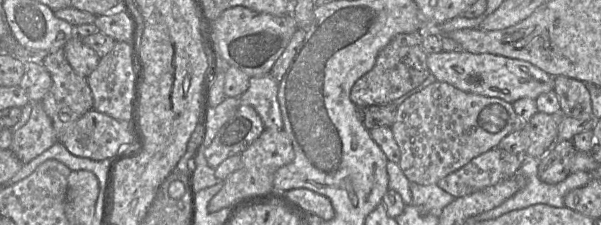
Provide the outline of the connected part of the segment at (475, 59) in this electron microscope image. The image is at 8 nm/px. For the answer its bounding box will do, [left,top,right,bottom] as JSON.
[427,49,554,103]

